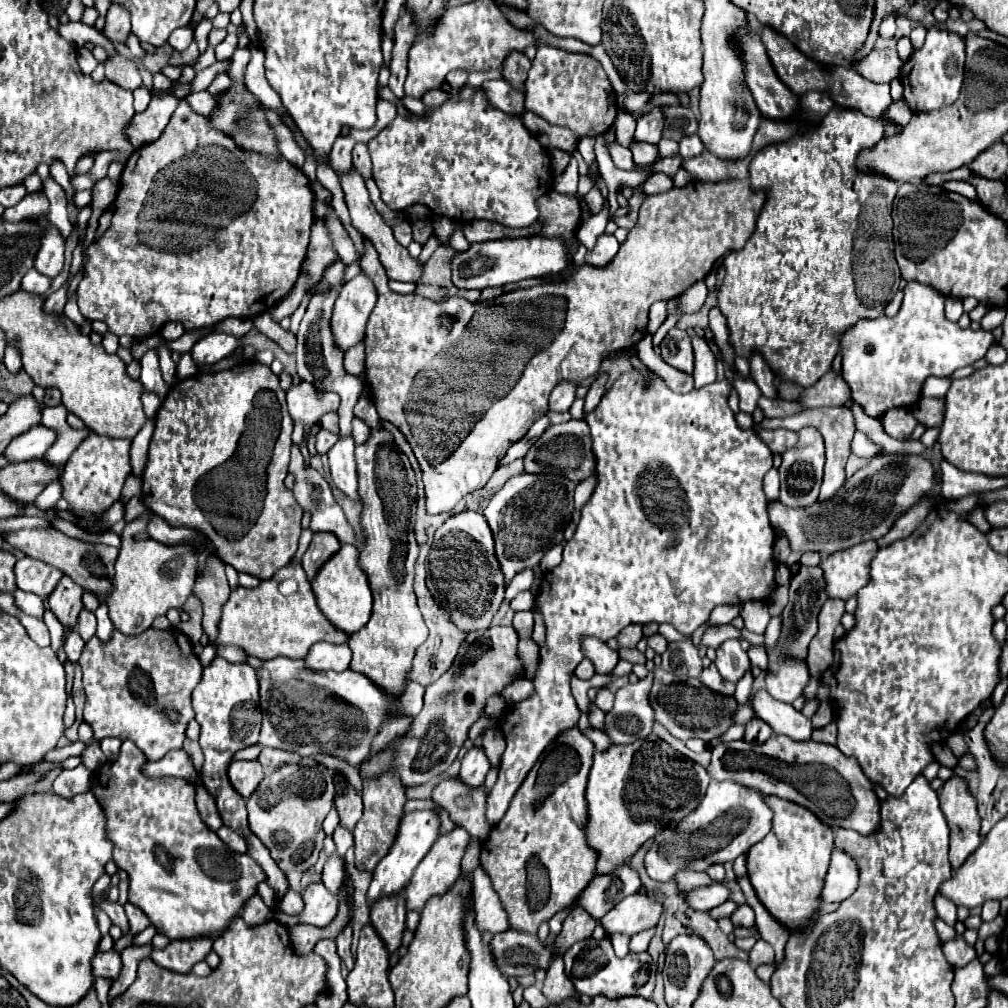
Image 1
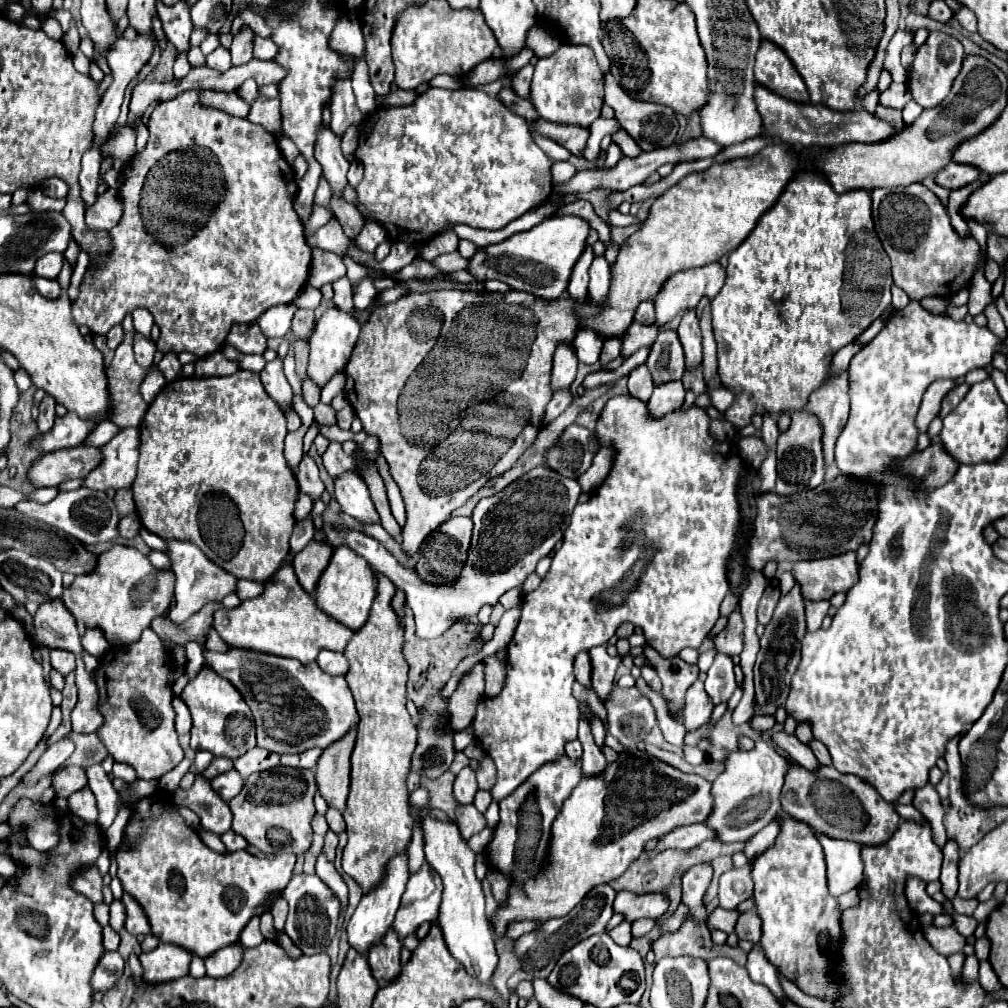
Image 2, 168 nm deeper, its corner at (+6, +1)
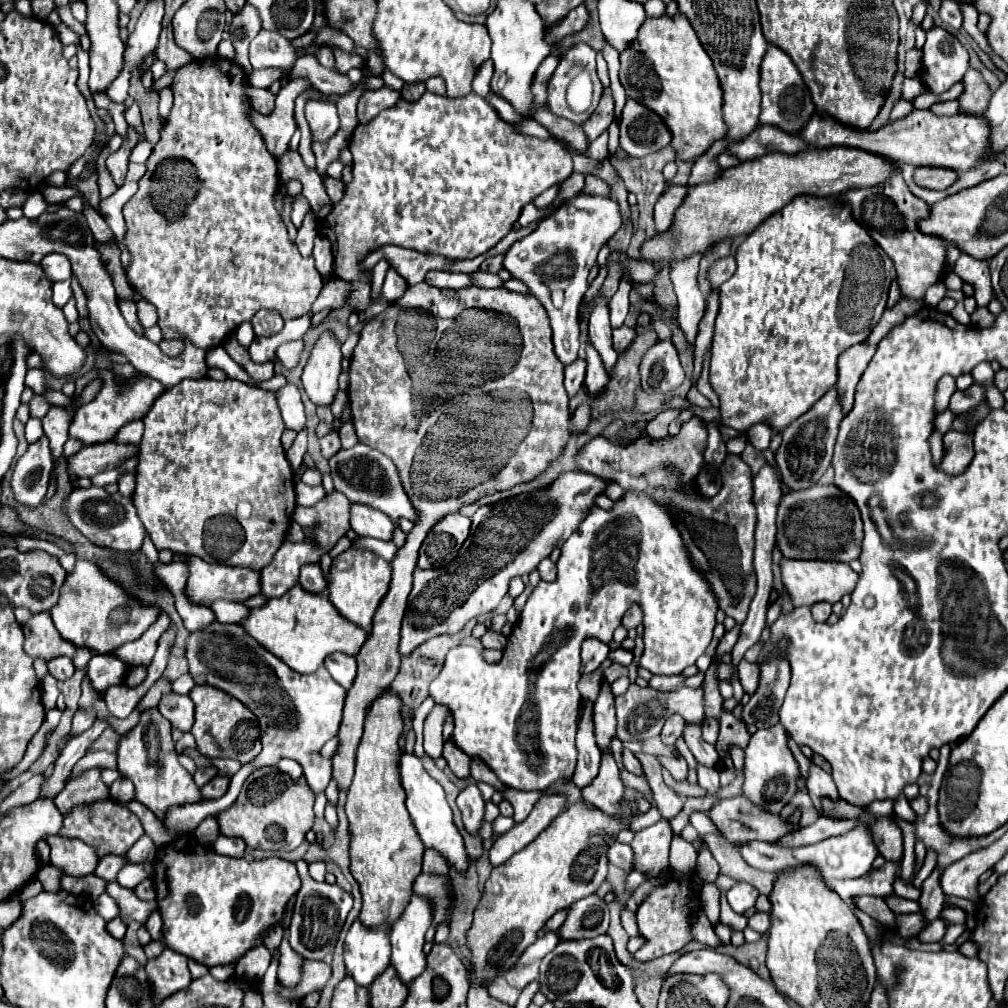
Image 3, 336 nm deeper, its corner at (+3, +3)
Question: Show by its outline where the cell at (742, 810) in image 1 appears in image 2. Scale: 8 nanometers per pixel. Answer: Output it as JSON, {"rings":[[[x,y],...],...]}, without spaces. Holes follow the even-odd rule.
{"rings":[[[777,723],[771,730],[761,732],[761,736],[755,740],[753,750],[737,750],[727,756],[725,772],[717,776],[713,782],[713,798],[715,806],[711,812],[711,818],[707,820],[709,826],[717,830],[717,840],[721,842],[739,842],[755,836],[761,828],[765,828],[773,816],[781,810],[779,794],[783,788],[783,780],[787,774],[787,760],[777,752],[775,742],[771,736],[775,732],[783,730],[784,723]]]}

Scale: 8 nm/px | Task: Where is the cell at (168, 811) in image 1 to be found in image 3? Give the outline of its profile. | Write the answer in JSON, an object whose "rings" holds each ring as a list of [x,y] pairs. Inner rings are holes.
{"rings":[[[168,844],[156,854],[158,864],[154,868],[152,880],[156,888],[156,904],[162,914],[162,940],[168,948],[204,964],[218,966],[228,964],[244,956],[250,948],[262,944],[262,936],[266,930],[282,920],[284,906],[298,892],[300,876],[296,872],[294,862],[284,858],[262,858],[262,860],[244,860],[244,858],[228,858],[216,854],[212,850],[176,850],[174,844]]]}

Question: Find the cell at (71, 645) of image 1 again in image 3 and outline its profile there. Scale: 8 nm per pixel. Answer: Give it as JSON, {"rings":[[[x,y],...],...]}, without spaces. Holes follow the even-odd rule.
{"rings":[[[52,658],[48,662],[48,672],[56,678],[56,680],[68,680],[72,674],[74,674],[74,664],[72,664],[72,658]]]}

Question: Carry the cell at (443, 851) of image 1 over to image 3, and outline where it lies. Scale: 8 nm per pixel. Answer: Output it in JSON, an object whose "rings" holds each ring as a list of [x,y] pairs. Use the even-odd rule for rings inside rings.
{"rings":[[[412,894],[402,916],[392,924],[392,962],[400,980],[408,984],[426,968],[424,934],[432,926],[434,908],[428,898]]]}

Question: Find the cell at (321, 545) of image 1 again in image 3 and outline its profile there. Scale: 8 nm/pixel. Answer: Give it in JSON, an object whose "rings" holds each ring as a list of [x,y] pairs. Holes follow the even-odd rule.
{"rings":[[[310,562],[306,566],[302,566],[300,570],[300,586],[308,592],[322,592],[326,588],[326,578],[324,578],[324,572],[320,568],[318,562]]]}

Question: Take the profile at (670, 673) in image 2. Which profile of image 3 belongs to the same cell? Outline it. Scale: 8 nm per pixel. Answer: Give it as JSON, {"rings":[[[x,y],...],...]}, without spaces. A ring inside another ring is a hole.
{"rings":[[[672,714],[672,716],[666,720],[660,736],[662,736],[664,744],[674,744],[674,740],[676,740],[678,736],[682,736],[682,730],[684,730],[684,720],[680,718],[680,714]]]}

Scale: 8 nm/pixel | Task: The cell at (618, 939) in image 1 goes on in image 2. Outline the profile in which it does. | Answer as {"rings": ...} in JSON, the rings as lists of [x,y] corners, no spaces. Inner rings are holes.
{"rings":[[[623,920],[619,926],[615,926],[609,936],[619,944],[619,946],[629,946],[631,942],[631,924],[627,920]]]}

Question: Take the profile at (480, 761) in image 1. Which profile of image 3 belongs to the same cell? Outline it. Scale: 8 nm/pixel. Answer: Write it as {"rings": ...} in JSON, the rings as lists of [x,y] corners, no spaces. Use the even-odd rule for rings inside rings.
{"rings":[[[468,784],[458,800],[456,800],[460,812],[462,812],[462,820],[464,820],[464,826],[470,834],[478,834],[478,826],[480,822],[484,820],[484,798],[482,798],[482,792],[478,790],[476,784]]]}

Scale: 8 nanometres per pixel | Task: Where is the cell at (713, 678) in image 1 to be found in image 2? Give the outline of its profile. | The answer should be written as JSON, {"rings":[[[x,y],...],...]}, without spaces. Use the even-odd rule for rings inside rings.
{"rings":[[[695,680],[691,684],[691,688],[687,690],[687,702],[685,702],[683,716],[681,716],[681,722],[683,722],[685,730],[693,732],[693,730],[701,728],[709,720],[711,712],[713,712],[711,698],[707,696],[707,692],[703,688],[703,682]]]}

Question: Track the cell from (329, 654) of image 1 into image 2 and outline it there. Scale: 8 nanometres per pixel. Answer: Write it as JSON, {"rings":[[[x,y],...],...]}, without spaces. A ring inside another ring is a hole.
{"rings":[[[321,650],[317,656],[317,664],[331,676],[345,676],[349,670],[347,658],[339,652],[331,652],[331,650]]]}

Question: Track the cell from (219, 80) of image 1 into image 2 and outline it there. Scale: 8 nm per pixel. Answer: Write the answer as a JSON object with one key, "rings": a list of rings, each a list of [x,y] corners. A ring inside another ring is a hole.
{"rings":[[[248,79],[237,89],[236,92],[241,98],[251,104],[255,99],[255,96],[258,94],[258,86],[254,79]]]}

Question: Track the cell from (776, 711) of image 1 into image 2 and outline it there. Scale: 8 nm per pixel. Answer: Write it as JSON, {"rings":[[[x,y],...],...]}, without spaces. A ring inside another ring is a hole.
{"rings":[[[779,732],[777,736],[773,736],[773,740],[775,740],[775,744],[779,748],[787,750],[797,760],[799,766],[803,766],[803,768],[807,768],[811,772],[819,770],[819,762],[815,758],[815,754],[811,752],[811,748],[807,744],[801,744],[795,736],[787,736],[785,732]]]}

